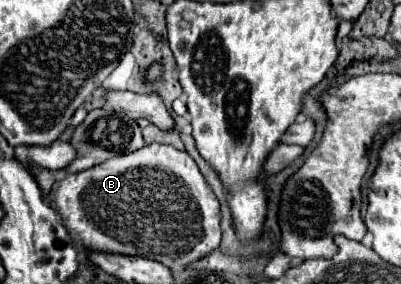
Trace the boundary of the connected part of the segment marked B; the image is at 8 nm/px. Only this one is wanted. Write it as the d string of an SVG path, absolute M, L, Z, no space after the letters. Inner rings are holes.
M147 144L141 150L115 156L95 168L67 174L65 180L55 184L51 204L61 214L63 226L75 240L81 254L95 248L101 252L119 252L159 260L167 268L173 264L185 268L187 264L207 256L207 252L217 248L221 242L219 200L199 172L195 160L187 152L179 152L167 144Z

